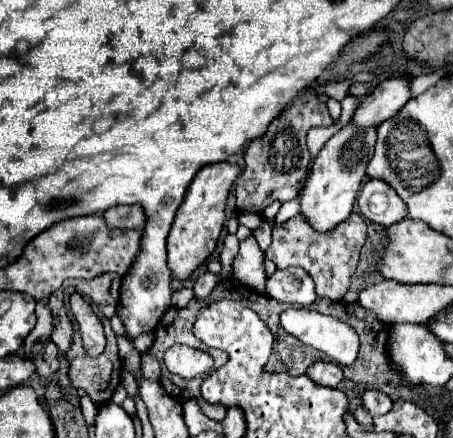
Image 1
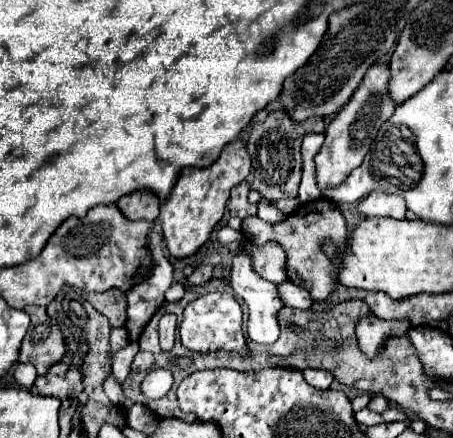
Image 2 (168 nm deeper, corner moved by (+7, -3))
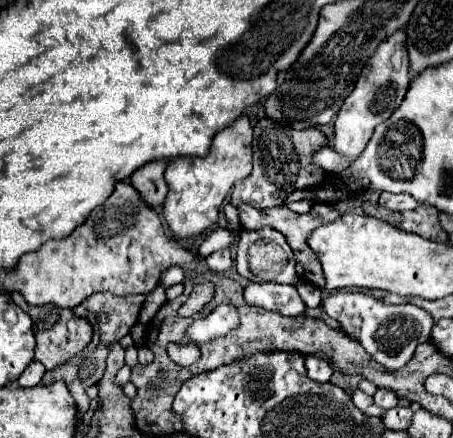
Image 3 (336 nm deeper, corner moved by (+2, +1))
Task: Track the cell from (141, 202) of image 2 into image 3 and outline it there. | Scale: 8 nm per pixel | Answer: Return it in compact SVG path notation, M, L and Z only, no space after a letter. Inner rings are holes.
M157 159L157 161L149 161L147 165L143 165L141 169L131 173L133 187L155 209L159 205L163 205L163 201L167 197L167 183L163 177L165 167L167 167L167 159Z

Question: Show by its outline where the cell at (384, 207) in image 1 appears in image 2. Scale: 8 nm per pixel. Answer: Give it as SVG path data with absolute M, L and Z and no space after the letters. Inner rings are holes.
M372 191L358 203L358 211L362 217L406 217L406 205L396 195L388 195L382 191Z

